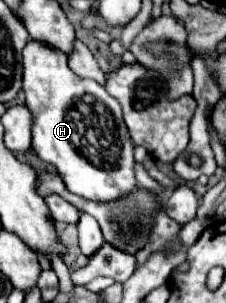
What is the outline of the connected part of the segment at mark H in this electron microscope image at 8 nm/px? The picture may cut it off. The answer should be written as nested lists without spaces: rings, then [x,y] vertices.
[[[29,41],[23,49],[23,91],[33,113],[33,151],[41,161],[47,161],[57,169],[71,193],[97,203],[115,203],[139,189],[133,169],[135,143],[131,141],[123,121],[119,101],[115,101],[115,97],[111,97],[103,85],[77,77],[69,69],[65,53],[59,53],[57,49],[51,49],[39,41]]]

